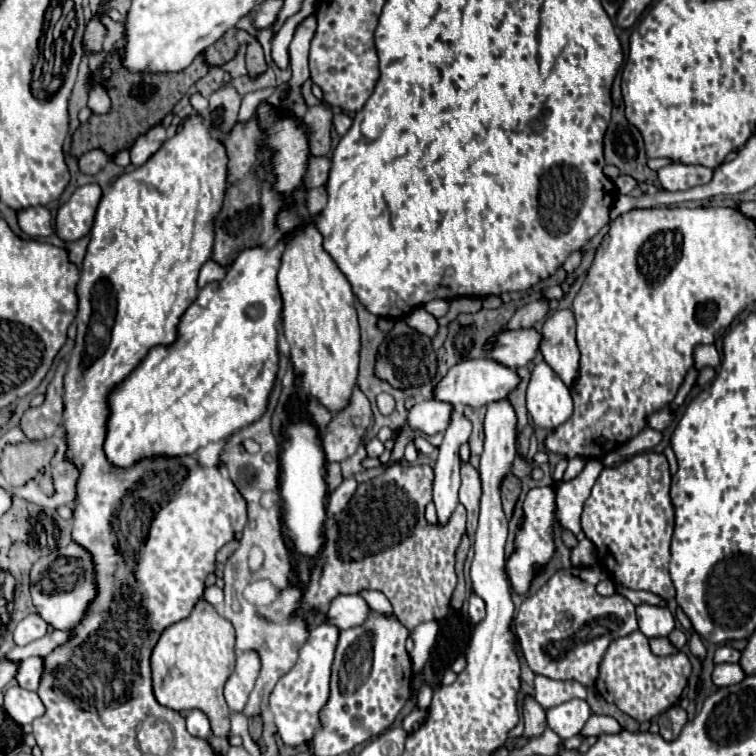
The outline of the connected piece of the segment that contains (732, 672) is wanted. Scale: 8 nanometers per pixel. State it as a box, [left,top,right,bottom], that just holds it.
[713,664,745,688]

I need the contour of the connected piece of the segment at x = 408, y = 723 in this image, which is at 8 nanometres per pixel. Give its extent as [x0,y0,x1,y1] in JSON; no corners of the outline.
[403,710,427,732]

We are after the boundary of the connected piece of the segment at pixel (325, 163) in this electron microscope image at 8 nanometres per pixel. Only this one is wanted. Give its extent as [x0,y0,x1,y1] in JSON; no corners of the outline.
[311,156,331,188]

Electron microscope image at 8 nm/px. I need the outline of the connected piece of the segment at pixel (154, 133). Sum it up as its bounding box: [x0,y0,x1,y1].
[129,124,167,166]

